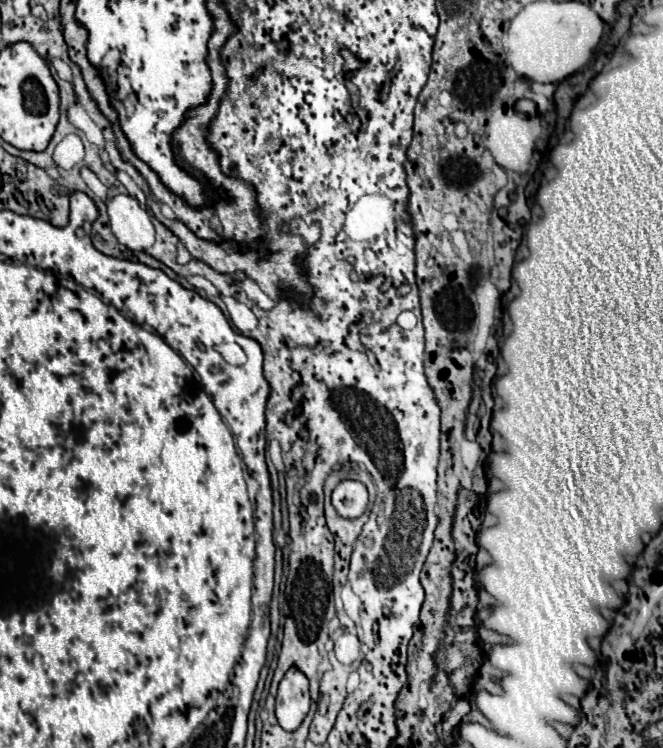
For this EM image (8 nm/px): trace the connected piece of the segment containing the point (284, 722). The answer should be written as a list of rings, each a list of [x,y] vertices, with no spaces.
[[[292,668],[286,672],[278,688],[278,696],[276,696],[278,724],[288,732],[294,732],[296,728],[300,728],[308,710],[310,710],[308,680],[304,674]]]

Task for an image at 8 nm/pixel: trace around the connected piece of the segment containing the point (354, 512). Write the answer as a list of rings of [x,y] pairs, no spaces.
[[[342,480],[332,492],[332,504],[344,518],[358,518],[366,512],[368,490],[358,480]]]

